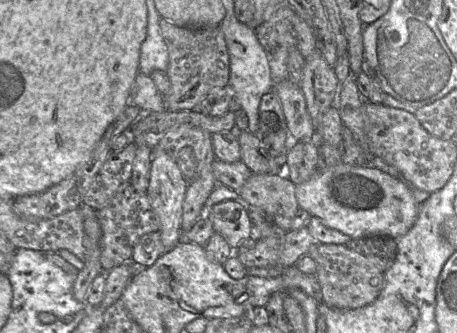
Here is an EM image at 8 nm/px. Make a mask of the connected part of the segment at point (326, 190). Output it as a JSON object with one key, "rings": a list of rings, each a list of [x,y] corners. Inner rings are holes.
{"rings":[[[345,163],[321,166],[306,182],[295,185],[299,208],[317,217],[327,227],[352,239],[381,236],[397,238],[414,225],[419,206],[413,188],[403,179],[374,167],[355,167]]]}

